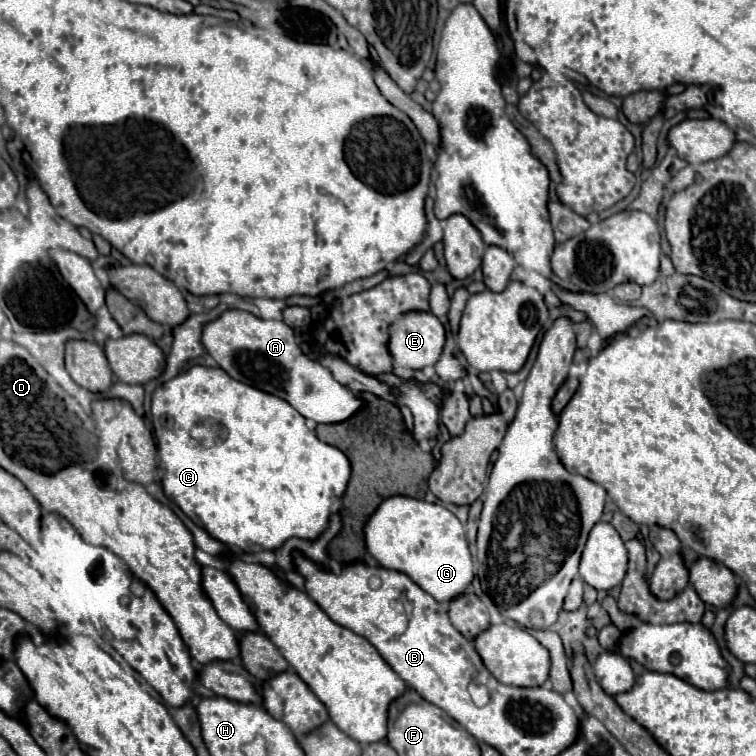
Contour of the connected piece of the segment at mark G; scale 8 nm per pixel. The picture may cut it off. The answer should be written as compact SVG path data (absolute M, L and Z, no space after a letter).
M408 496L386 498L364 528L368 552L390 570L404 572L436 602L452 602L470 590L474 564L462 522L444 506Z

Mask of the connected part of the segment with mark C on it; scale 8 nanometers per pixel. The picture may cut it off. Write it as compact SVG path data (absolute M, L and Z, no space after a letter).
M192 366L160 386L152 400L152 416L166 496L214 540L242 552L278 550L294 536L316 540L328 526L332 502L348 486L348 458L338 448L318 440L296 408L286 400L230 378L222 368Z

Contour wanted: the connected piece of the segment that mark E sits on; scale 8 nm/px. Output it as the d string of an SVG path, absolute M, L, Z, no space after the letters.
M406 312L388 328L388 352L398 366L422 370L424 366L434 366L438 362L444 338L444 326L432 312Z

